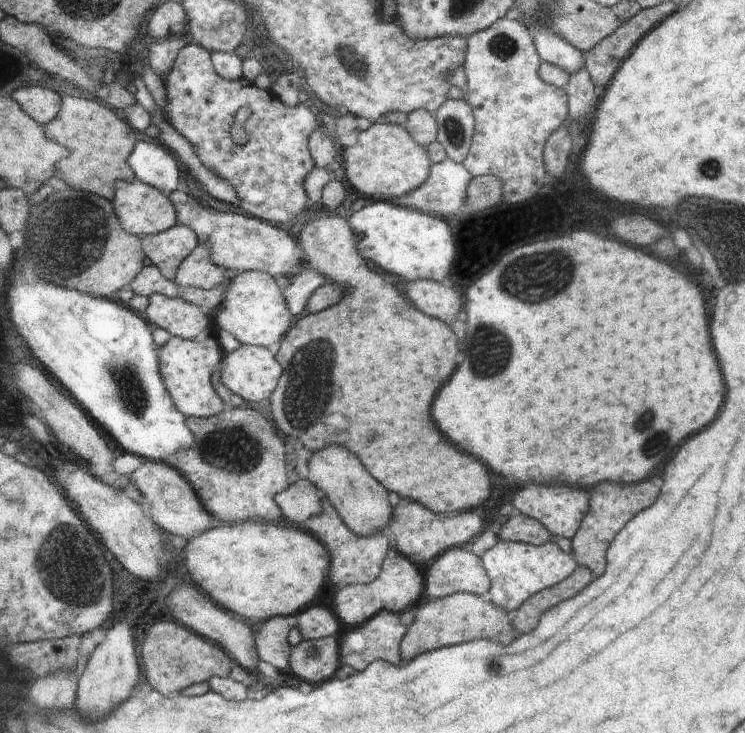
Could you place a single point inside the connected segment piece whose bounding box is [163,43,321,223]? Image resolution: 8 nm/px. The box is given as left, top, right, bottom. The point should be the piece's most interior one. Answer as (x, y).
(268, 172)

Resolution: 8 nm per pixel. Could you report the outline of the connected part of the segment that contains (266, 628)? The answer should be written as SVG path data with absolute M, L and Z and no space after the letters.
M275 617L267 619L262 624L255 625L254 644L257 657L269 662L284 674L290 672L290 624L286 618Z

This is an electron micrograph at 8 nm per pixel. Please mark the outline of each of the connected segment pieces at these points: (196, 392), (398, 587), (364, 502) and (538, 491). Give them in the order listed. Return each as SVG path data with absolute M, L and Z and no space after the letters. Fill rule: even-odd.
M171 337L162 346L159 355L160 376L163 376L172 402L175 402L176 408L187 417L208 418L226 408L220 396L212 388L212 380L210 380L210 374L218 362L222 362L222 354L212 337L205 337L201 341Z
M402 553L396 554L394 558L387 556L383 560L383 570L380 576L370 584L350 584L337 589L335 594L335 610L340 620L348 626L359 626L366 623L368 619L374 618L380 611L399 613L406 606L416 604L422 592L422 578L416 570L416 566L404 558Z
M328 446L312 454L308 462L308 478L320 490L323 496L335 504L336 512L342 517L344 524L358 536L372 536L374 532L387 532L395 510L386 496L386 490L380 482L376 482L366 468L360 464L358 456L348 452L342 446Z
M526 484L522 486L512 502L515 511L539 520L557 539L567 545L579 532L583 518L588 514L588 492L566 486L566 484Z

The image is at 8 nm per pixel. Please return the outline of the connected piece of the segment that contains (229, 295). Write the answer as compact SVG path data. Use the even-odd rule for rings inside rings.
M258 270L239 271L231 274L225 285L222 310L216 316L218 327L230 332L241 344L276 347L290 330L295 318L288 310L287 300L280 294L274 278Z

